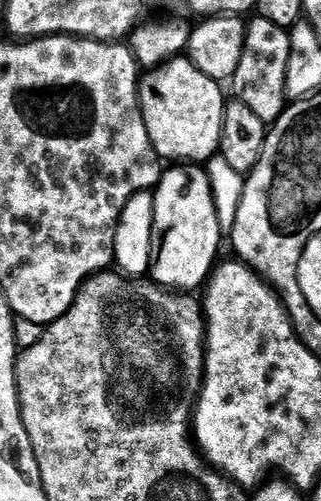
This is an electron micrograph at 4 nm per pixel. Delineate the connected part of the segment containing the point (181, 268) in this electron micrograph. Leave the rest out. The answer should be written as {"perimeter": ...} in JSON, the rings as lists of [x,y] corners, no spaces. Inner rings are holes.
{"perimeter":[[[173,165],[162,174],[153,191],[155,205],[155,225],[151,237],[151,257],[149,258],[149,275],[152,282],[166,289],[193,293],[208,280],[209,272],[218,262],[217,250],[221,247],[223,232],[219,217],[215,217],[215,197],[211,193],[211,183],[201,165]]]}

